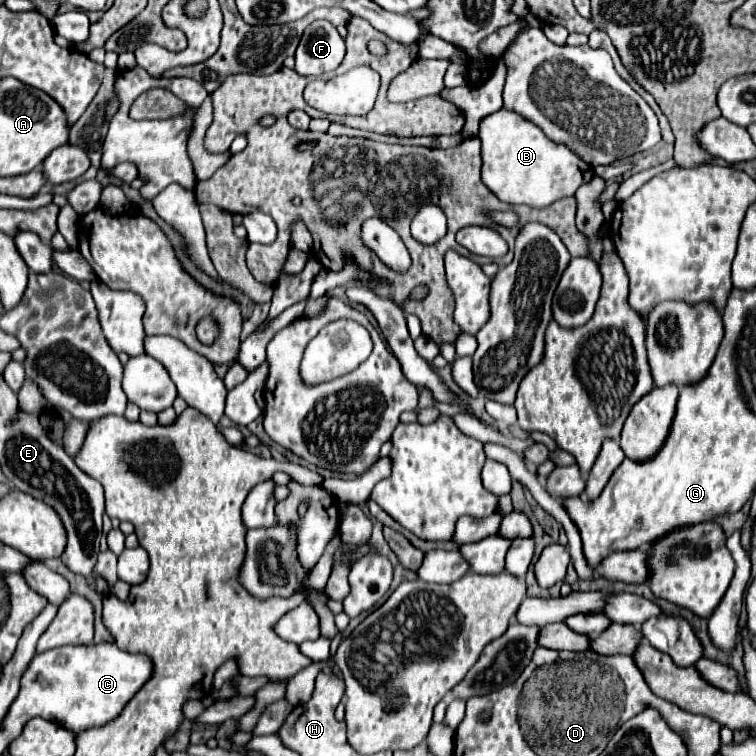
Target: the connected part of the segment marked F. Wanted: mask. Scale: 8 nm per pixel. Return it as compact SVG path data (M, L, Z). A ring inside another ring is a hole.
M327 20L309 24L295 52L295 72L299 76L319 76L335 70L345 56L345 42Z

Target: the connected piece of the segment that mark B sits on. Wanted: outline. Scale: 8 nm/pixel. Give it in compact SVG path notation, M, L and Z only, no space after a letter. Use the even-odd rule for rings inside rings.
M501 108L495 114L489 114L481 120L481 132L479 138L483 138L483 148L481 148L481 158L483 158L483 168L481 168L481 178L483 184L503 202L507 204L527 204L533 208L543 208L553 204L559 198L573 196L575 190L587 182L593 176L593 168L585 164L579 156L575 156L565 144L557 144L549 140L535 124L525 120L523 116Z

